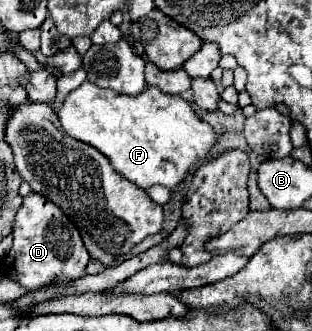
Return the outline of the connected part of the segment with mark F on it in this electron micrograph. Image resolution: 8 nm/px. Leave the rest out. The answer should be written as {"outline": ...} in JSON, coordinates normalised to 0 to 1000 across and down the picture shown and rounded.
{"outline":[[[272,242],[208,290],[183,350],[228,417],[311,447],[349,477],[369,520],[446,568],[497,556],[529,568],[567,562],[612,526],[638,477],[670,471],[689,435],[689,399],[625,350],[599,302],[580,290],[535,290],[497,260],[471,260],[446,290],[394,290]]]}

